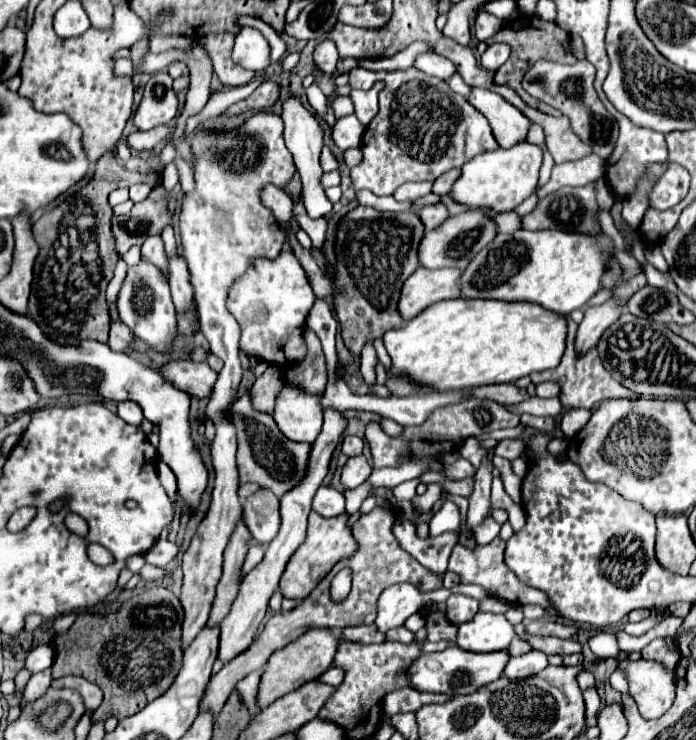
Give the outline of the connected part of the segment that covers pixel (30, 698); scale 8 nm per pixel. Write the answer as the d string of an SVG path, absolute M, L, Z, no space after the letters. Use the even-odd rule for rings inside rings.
M50 670L34 674L34 676L28 680L28 684L26 684L26 690L24 690L24 694L22 694L20 706L26 706L28 702L34 702L34 700L42 698L42 696L46 694L46 690L48 690L48 686L50 686L50 682L52 682Z

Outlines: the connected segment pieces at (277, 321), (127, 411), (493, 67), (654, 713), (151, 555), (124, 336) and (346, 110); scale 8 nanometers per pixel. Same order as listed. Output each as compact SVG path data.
M282 250L278 260L254 260L254 268L234 284L228 300L230 312L242 326L240 350L248 356L278 364L280 368L302 360L306 356L302 332L314 300L316 296L306 280L306 272L292 252Z
M120 402L118 404L118 416L134 426L140 426L144 422L144 414L142 408L136 402Z
M492 44L486 48L486 52L482 54L480 58L480 64L490 70L490 72L496 72L510 56L510 46L508 44Z
M628 656L620 661L618 668L626 673L628 692L646 720L660 718L672 706L676 688L674 670L654 660L631 661Z
M158 539L152 548L144 554L144 558L148 564L160 566L160 562L170 562L178 554L178 550L180 550L178 544L172 545L163 539Z
M114 324L110 326L110 340L108 340L108 346L118 350L118 352L124 352L128 348L132 348L132 342L134 342L134 334L130 334L130 330L126 328L126 324Z
M336 98L336 100L332 102L332 110L334 110L336 120L340 120L340 118L352 114L352 112L354 112L354 106L352 106L352 100L350 100L350 98Z

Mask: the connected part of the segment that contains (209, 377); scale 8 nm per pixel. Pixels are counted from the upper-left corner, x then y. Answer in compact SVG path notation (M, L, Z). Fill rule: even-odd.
M190 360L168 362L160 368L160 374L176 388L192 394L194 398L208 398L218 378L218 372L214 372L206 362Z

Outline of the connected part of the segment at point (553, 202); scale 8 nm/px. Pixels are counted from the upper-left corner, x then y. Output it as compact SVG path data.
M590 182L586 186L578 186L578 188L572 188L572 186L564 186L552 194L548 194L546 198L538 200L536 208L522 216L522 228L526 230L568 230L568 232L582 232L582 234L596 234L600 230L596 218L594 218L594 212L598 210L598 204L596 204L596 184Z

